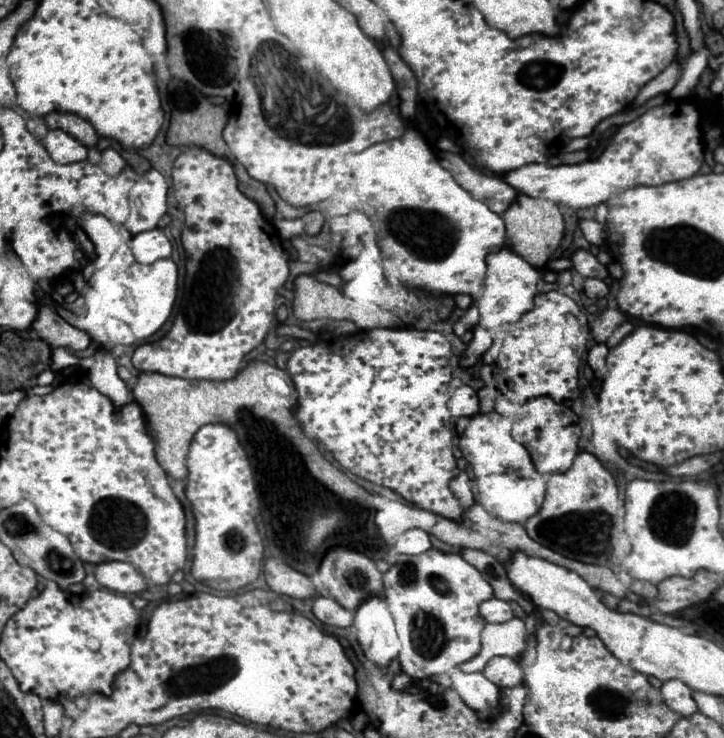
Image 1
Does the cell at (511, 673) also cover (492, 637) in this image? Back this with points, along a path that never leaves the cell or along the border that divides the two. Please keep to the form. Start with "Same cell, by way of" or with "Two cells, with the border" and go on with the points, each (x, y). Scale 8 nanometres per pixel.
Two cells, with the border (482, 672), (491, 658), (506, 656), (517, 660)

